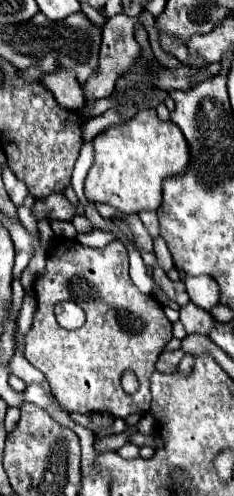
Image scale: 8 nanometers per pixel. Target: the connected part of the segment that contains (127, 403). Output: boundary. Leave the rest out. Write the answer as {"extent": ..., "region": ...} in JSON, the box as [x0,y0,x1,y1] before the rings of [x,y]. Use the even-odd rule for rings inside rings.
{"extent":[24,238,172,418],"region":[[[58,238],[48,250],[46,268],[42,274],[38,274],[34,292],[38,306],[36,306],[32,328],[26,334],[24,356],[34,368],[38,368],[46,376],[50,390],[54,398],[60,402],[60,406],[66,408],[68,412],[80,412],[80,414],[108,410],[116,418],[126,418],[128,414],[148,414],[152,404],[150,376],[154,372],[154,364],[162,348],[172,340],[172,322],[166,318],[162,306],[154,298],[144,296],[130,280],[126,246],[116,240],[110,242],[106,248],[92,248],[76,240]],[[64,300],[76,302],[86,312],[84,326],[74,332],[64,330],[54,316],[54,306]],[[126,370],[132,370],[138,376],[140,388],[136,394],[126,394],[120,386],[120,376]]]}

